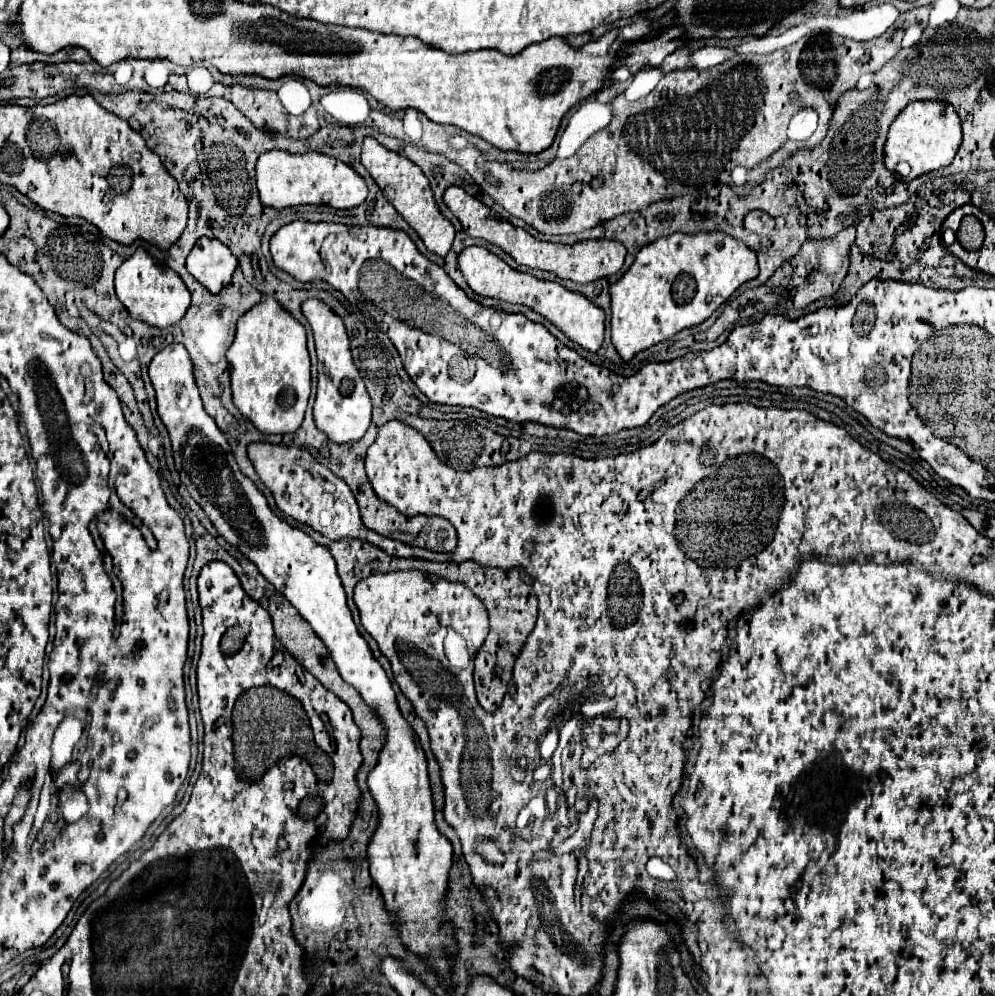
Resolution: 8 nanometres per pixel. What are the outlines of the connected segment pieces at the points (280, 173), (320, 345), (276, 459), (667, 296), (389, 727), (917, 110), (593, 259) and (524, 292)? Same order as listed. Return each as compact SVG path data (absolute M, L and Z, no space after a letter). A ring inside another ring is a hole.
M271 150L261 154L257 160L257 188L261 202L273 208L287 208L299 204L327 204L331 208L351 210L363 204L367 198L365 180L351 166L319 152L295 156L283 150Z
M309 298L303 302L303 316L311 324L315 346L317 346L317 360L319 360L319 384L317 384L317 398L313 406L315 426L337 444L349 444L363 438L369 422L371 422L371 400L365 390L365 384L353 364L349 338L343 326L343 320L323 302Z
M255 442L249 446L249 458L261 482L271 490L277 508L285 516L291 516L297 522L305 522L317 532L321 530L325 532L327 530L367 530L361 522L359 507L349 486L339 476L335 474L331 476L331 470L315 462L307 450L297 448L297 446ZM311 506L313 506L313 512L311 512Z
M671 234L643 246L631 268L609 286L611 340L627 362L641 350L707 320L741 284L757 276L757 254L727 234Z
M169 344L159 350L149 364L149 378L155 388L159 418L171 438L175 468L191 498L209 516L217 534L255 564L263 578L273 584L275 590L283 594L309 622L329 650L329 658L335 662L341 678L361 694L387 732L379 760L367 778L367 786L379 814L377 828L367 844L367 862L371 876L385 898L387 910L393 912L395 922L399 924L401 940L407 950L433 960L433 966L447 976L447 954L455 952L455 944L451 938L451 926L443 926L445 916L441 900L447 890L453 848L451 842L439 834L433 822L425 752L419 738L401 716L383 666L373 658L371 648L351 618L345 602L345 590L335 572L335 560L325 546L315 544L305 532L291 528L285 520L275 516L257 486L241 474L233 454L229 454L231 448L225 434L203 408L193 380L193 364L183 344Z
M939 100L911 102L889 128L885 142L885 166L895 172L899 162L909 162L911 174L905 180L913 180L921 174L949 166L961 146L961 138L961 118L951 104Z
M449 186L443 194L443 200L445 200L447 208L453 212L453 216L461 222L463 230L469 236L481 238L481 240L487 240L487 242L499 246L501 250L511 254L511 258L517 264L523 264L527 268L547 270L547 272L553 272L561 280L573 280L573 282L579 282L579 284L587 284L587 282L595 282L599 278L617 274L623 266L627 250L623 250L623 246L619 246L619 242L583 240L583 242L577 242L577 244L571 244L571 246L549 244L549 242L541 242L541 240L533 238L527 230L513 226L505 218L493 216L493 212L481 200L467 194L461 186Z
M469 246L459 254L459 268L463 272L463 278L467 280L469 288L479 296L497 298L511 304L523 304L549 322L553 322L569 340L583 346L589 352L597 352L603 344L603 330L605 330L605 312L601 312L593 302L589 302L585 296L571 292L563 288L559 282L547 282L537 280L531 274L513 270L509 264L505 264L499 256L489 252L481 246Z

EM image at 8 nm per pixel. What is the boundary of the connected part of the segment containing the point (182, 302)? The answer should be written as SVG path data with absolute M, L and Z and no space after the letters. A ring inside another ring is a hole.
M137 248L135 254L119 266L115 274L115 292L135 320L141 320L155 328L167 328L177 324L185 316L191 302L189 290L185 288L179 274L175 274L169 266L157 262L143 248Z

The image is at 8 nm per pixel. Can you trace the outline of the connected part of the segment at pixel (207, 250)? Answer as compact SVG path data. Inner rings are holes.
M199 238L187 258L189 274L211 294L219 294L231 282L235 268L237 258L215 238Z

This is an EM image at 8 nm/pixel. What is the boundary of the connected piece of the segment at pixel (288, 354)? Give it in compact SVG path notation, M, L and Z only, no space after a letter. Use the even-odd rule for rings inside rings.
M263 298L239 318L227 360L231 366L233 404L259 432L289 434L301 426L311 388L305 328L279 302Z

